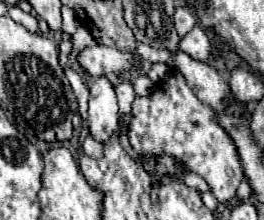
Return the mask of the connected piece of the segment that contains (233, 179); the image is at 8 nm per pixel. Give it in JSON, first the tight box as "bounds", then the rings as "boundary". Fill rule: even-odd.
{"bounds":[129,70,243,204],"boundary":[[[173,70],[169,78],[157,84],[147,96],[135,98],[129,126],[129,140],[135,152],[143,154],[151,166],[159,154],[167,154],[175,164],[183,164],[189,172],[199,174],[207,184],[209,192],[217,202],[227,204],[235,198],[243,168],[233,138],[219,126],[213,110],[205,106],[189,88],[183,74]]]}

